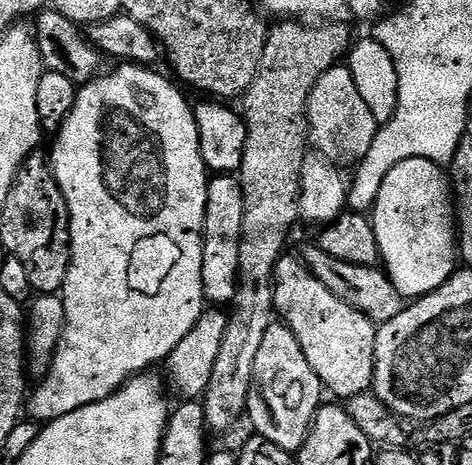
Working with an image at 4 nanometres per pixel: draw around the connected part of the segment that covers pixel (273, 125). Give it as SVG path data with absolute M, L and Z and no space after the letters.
M290 19L280 20L270 26L265 55L253 83L241 98L243 122L247 124L245 155L239 168L239 186L243 192L245 219L241 231L241 259L239 260L239 282L235 297L227 313L225 339L221 339L221 352L217 354L217 364L213 366L213 379L209 379L207 392L201 398L205 411L207 428L212 434L227 433L238 423L247 411L249 391L253 388L253 363L257 363L257 350L265 339L265 331L276 324L275 312L275 264L284 256L287 245L287 232L300 220L299 192L301 191L301 163L309 151L307 104L314 85L330 68L338 66L348 56L353 44L353 36L346 24L315 23L307 24Z

